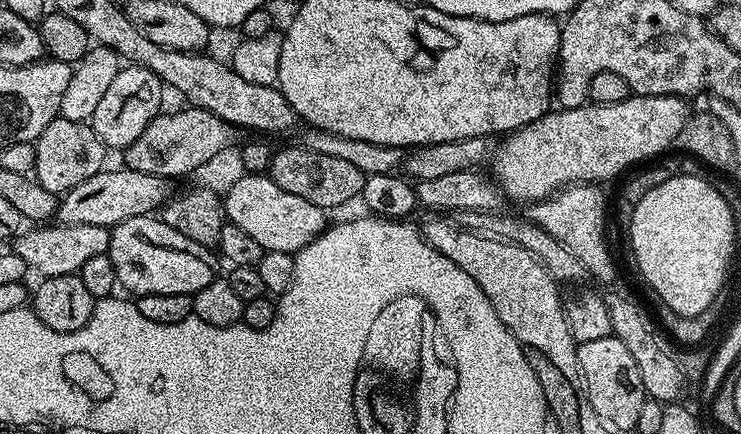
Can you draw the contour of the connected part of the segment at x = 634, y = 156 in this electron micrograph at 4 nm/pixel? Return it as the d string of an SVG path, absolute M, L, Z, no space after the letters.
M630 95L622 102L594 104L585 102L581 108L549 110L542 118L507 133L499 141L490 161L491 175L501 193L512 200L535 202L545 200L562 188L574 184L596 184L600 180L612 180L619 172L627 170L639 160L648 160L659 152L675 145L690 115L689 101L683 96L638 96Z

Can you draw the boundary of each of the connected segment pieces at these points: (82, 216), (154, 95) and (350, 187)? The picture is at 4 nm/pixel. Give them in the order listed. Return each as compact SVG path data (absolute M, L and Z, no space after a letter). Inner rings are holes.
M119 166L113 172L101 170L86 182L74 186L59 197L55 219L62 224L89 224L102 226L109 230L117 224L126 222L126 218L138 218L159 213L165 202L173 195L169 181L163 176L142 174L138 170L130 170Z
M137 64L121 67L114 82L110 82L106 95L98 101L98 107L90 121L105 149L127 150L138 138L138 134L142 134L142 130L150 126L152 119L160 115L162 111L160 103L164 100L164 92L166 93L165 85L161 84L150 70Z
M293 146L293 148L277 147L272 153L272 161L267 173L272 181L289 194L298 194L298 198L306 198L306 202L314 202L314 206L331 210L348 204L359 197L364 185L364 172L358 170L351 162L342 158L330 158L330 154L318 154L309 148Z

